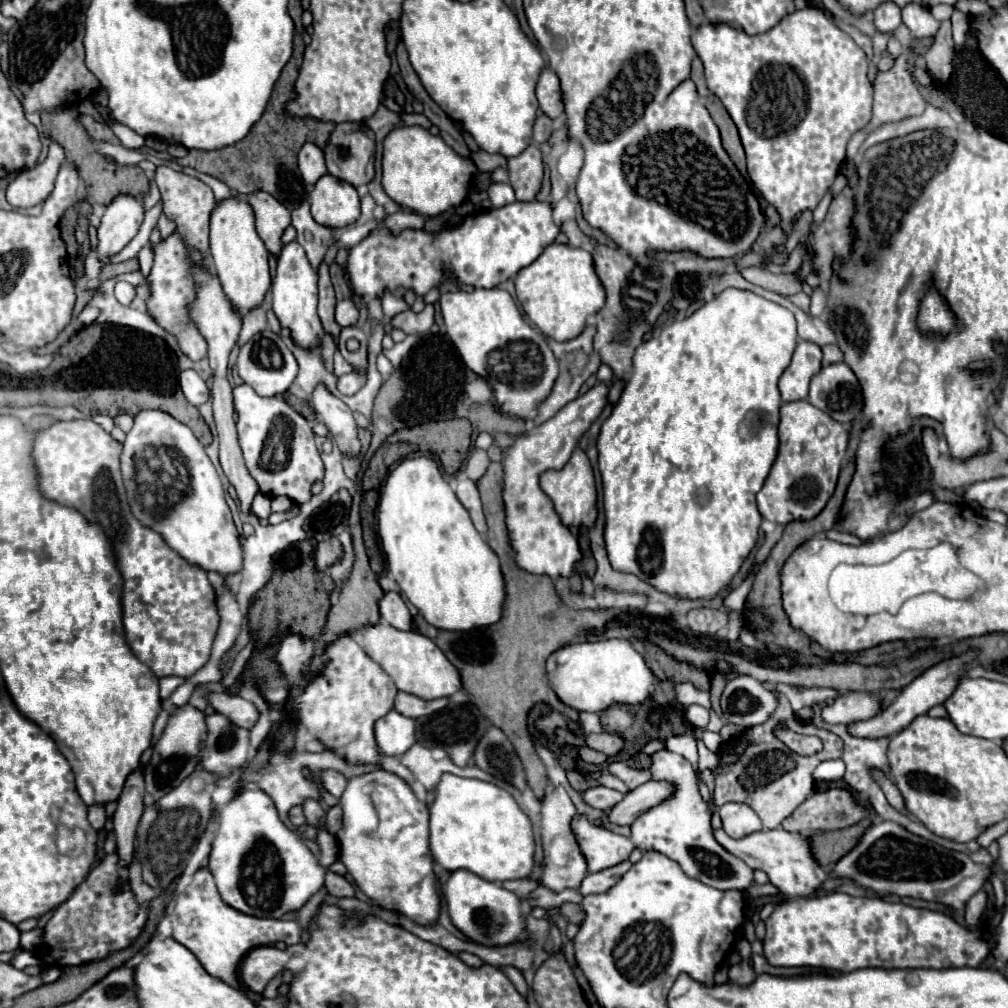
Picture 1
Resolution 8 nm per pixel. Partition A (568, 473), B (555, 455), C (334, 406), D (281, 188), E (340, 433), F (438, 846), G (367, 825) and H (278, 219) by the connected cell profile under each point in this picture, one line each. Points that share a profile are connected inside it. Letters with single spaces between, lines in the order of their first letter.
A
B
C E
D
F
G
H

